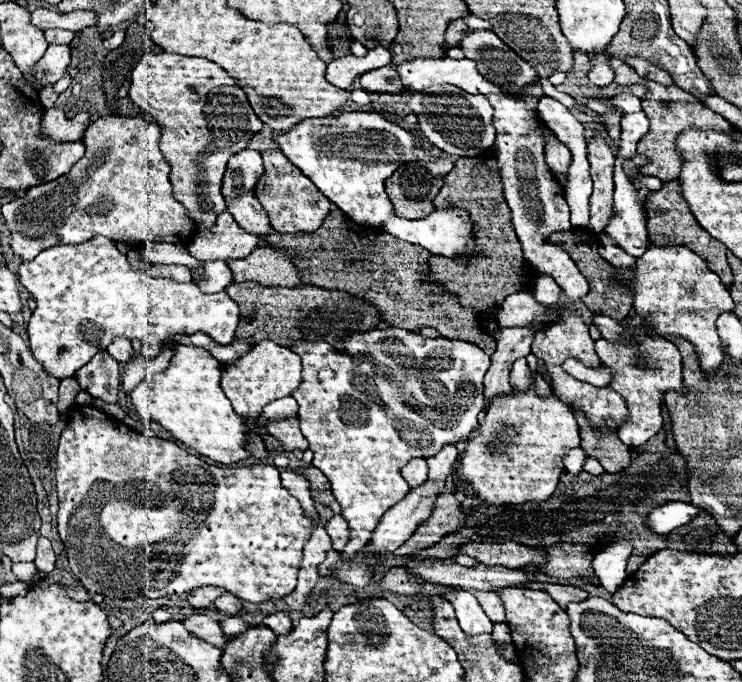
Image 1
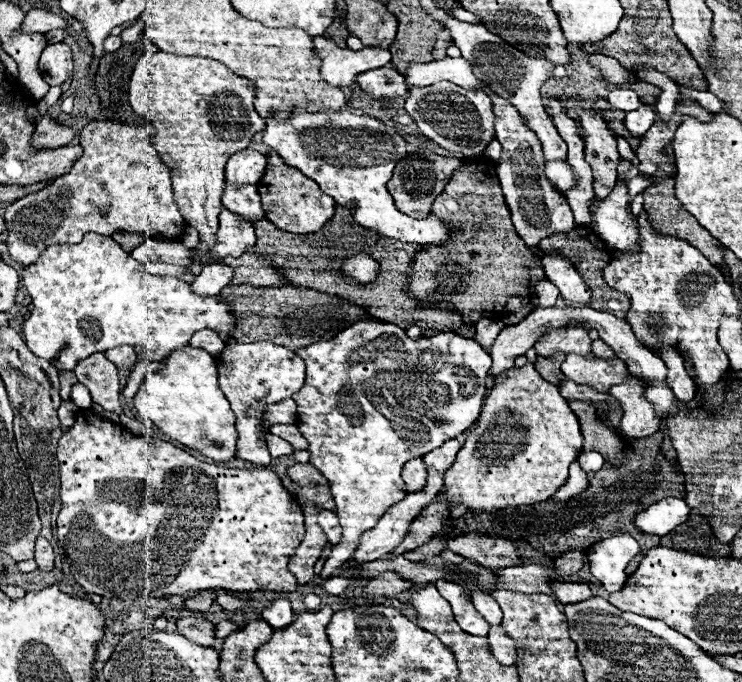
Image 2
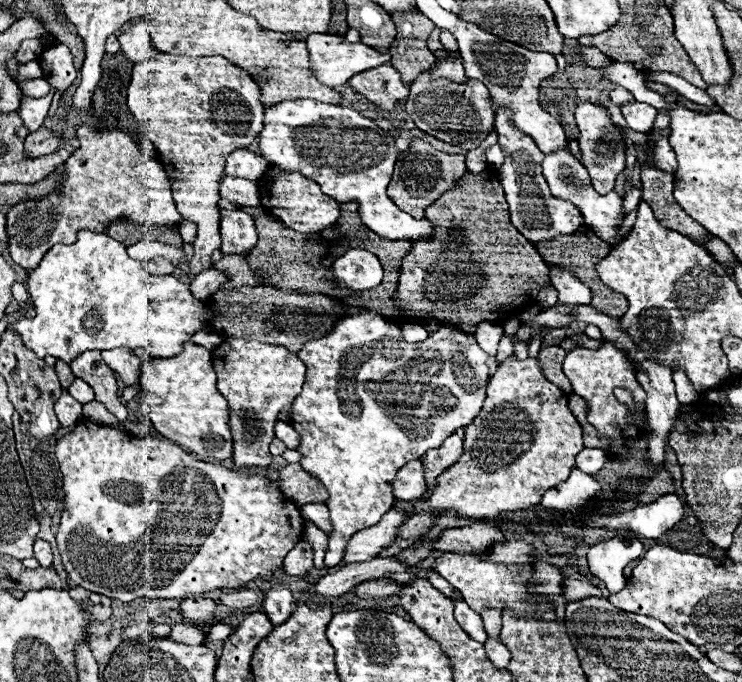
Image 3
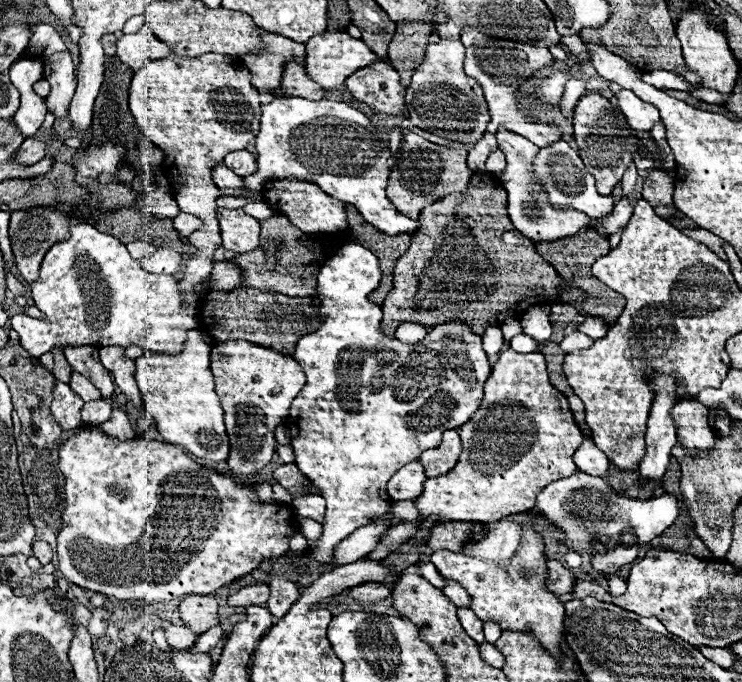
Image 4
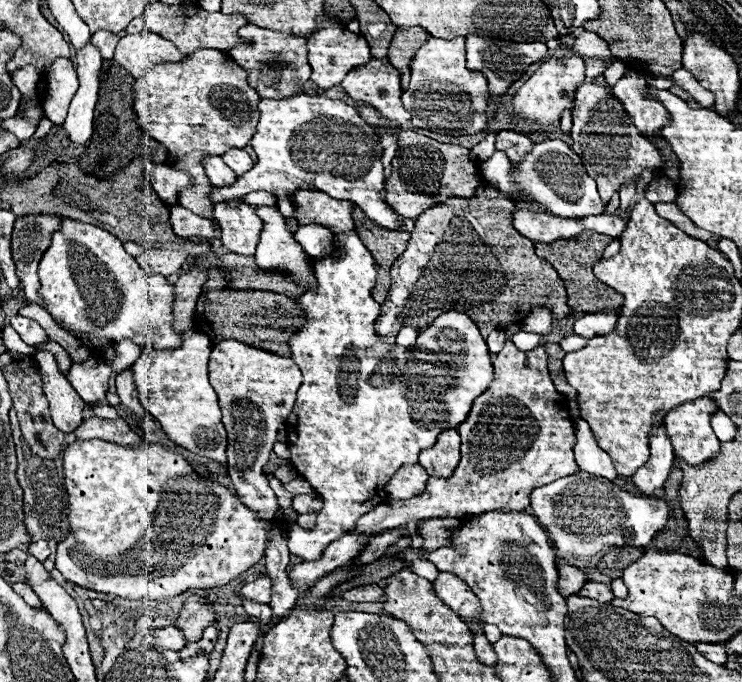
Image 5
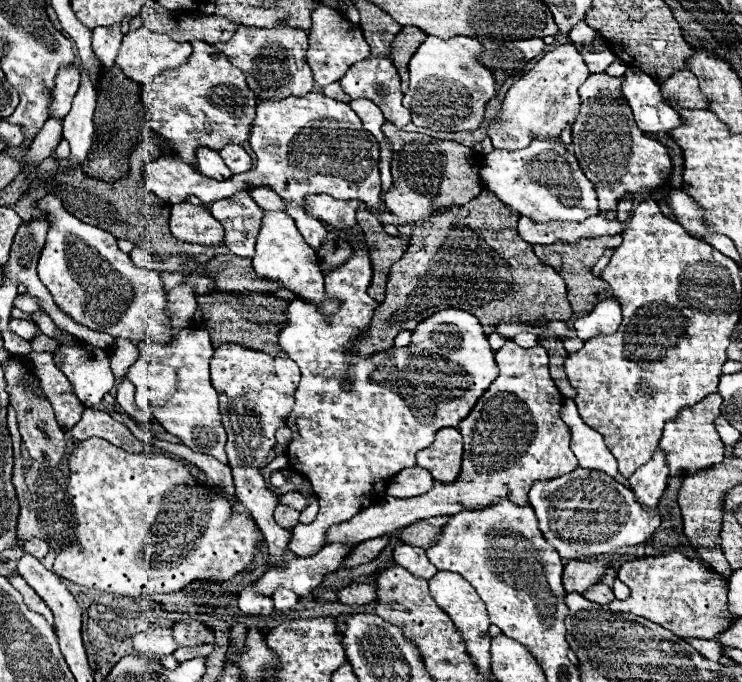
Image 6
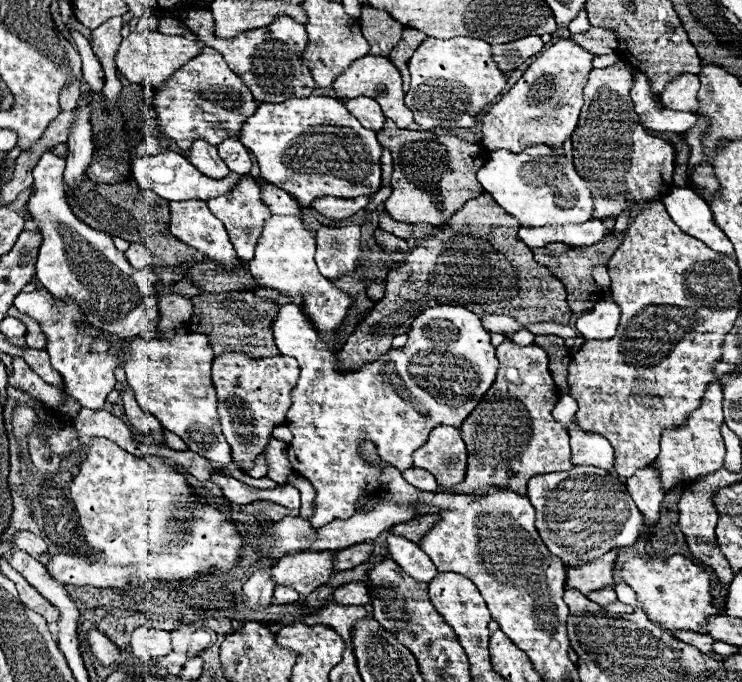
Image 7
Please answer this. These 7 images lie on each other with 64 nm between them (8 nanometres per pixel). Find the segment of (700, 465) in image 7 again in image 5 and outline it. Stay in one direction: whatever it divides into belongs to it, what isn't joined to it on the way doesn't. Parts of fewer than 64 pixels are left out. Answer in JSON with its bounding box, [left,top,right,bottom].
[666,398,720,466]

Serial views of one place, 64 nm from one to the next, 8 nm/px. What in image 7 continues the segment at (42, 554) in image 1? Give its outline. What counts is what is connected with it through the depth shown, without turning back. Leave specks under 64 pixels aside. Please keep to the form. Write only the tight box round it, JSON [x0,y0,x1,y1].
[12,532,48,556]

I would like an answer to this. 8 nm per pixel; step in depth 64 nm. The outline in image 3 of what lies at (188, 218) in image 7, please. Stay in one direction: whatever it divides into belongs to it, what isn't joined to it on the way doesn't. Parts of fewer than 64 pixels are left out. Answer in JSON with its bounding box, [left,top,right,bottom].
[178,220,196,244]

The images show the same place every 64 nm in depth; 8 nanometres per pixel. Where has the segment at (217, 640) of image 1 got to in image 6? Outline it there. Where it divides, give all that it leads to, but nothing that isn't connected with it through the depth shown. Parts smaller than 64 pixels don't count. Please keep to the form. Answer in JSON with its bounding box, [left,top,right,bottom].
[134,628,178,658]

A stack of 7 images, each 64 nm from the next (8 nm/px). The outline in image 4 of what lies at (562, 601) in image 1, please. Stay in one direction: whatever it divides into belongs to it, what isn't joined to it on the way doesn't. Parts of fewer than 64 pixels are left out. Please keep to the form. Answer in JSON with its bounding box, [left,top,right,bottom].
[572,580,610,602]

